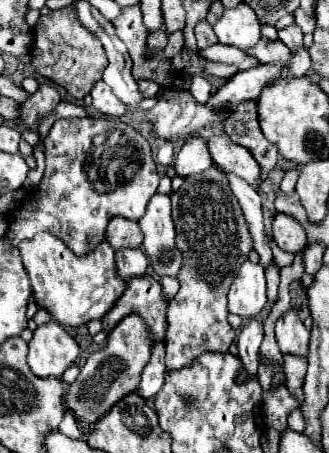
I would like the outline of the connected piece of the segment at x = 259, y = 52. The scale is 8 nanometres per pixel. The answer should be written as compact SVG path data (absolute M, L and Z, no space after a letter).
M260 38L260 42L248 50L250 56L256 56L262 64L268 64L268 62L284 62L284 58L288 58L288 54L292 54L292 50L288 50L288 46L284 46L280 40L266 40L266 38Z

